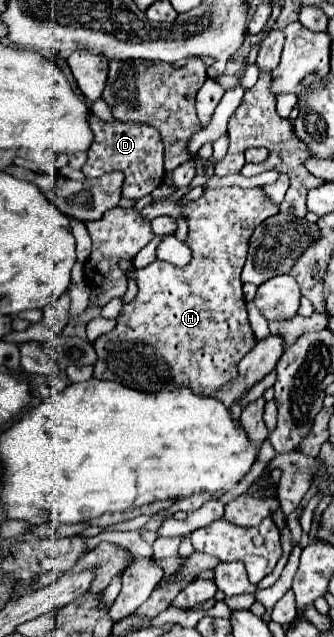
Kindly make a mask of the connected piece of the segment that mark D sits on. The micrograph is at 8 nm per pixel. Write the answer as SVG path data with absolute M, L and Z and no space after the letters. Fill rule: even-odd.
M91 115L89 125L95 133L95 141L87 151L87 161L83 165L83 173L87 177L101 177L105 173L121 171L125 175L123 181L123 193L125 199L139 199L143 195L149 195L165 177L163 167L163 143L159 137L159 131L145 123L105 123L99 117Z

